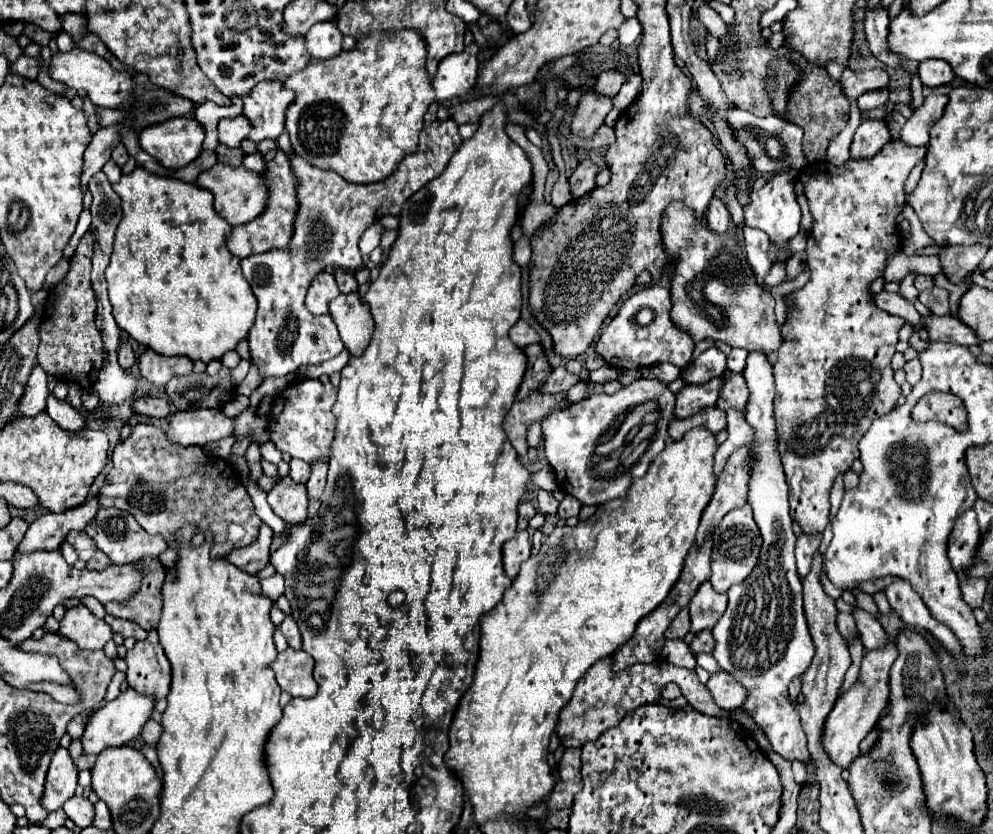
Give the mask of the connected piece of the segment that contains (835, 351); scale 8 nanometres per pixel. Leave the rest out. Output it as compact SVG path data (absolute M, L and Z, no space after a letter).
M894 139L872 159L850 159L842 167L818 161L806 165L798 177L804 185L804 195L808 197L814 219L806 249L812 277L800 291L788 295L796 309L788 311L788 319L782 327L784 343L778 349L778 361L774 365L774 415L778 451L790 487L790 513L804 533L824 531L830 513L828 497L836 475L848 471L858 459L858 441L872 425L872 419L890 413L900 397L900 385L892 377L890 359L896 353L894 345L898 343L898 331L906 321L874 305L870 283L884 275L886 259L900 251L896 217L906 203L904 183L924 155L926 147L910 147L900 139Z

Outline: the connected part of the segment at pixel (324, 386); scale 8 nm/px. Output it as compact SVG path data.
M298 379L274 397L272 413L268 415L270 441L290 457L310 461L328 461L328 449L332 441L334 417L332 405L336 401L336 389L332 383L322 383L318 379Z

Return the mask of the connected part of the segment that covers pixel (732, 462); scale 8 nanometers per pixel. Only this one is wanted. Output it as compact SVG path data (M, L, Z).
M738 449L728 459L728 465L718 477L716 491L712 501L702 513L702 521L696 535L696 545L700 547L706 535L722 521L722 517L736 509L744 507L748 501L748 449Z

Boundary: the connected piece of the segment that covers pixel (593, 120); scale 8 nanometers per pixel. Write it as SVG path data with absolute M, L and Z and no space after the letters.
M590 91L582 93L574 119L572 119L572 125L570 125L570 131L574 135L586 137L586 139L592 137L598 131L598 127L604 123L610 109L612 109L612 99L596 97Z

